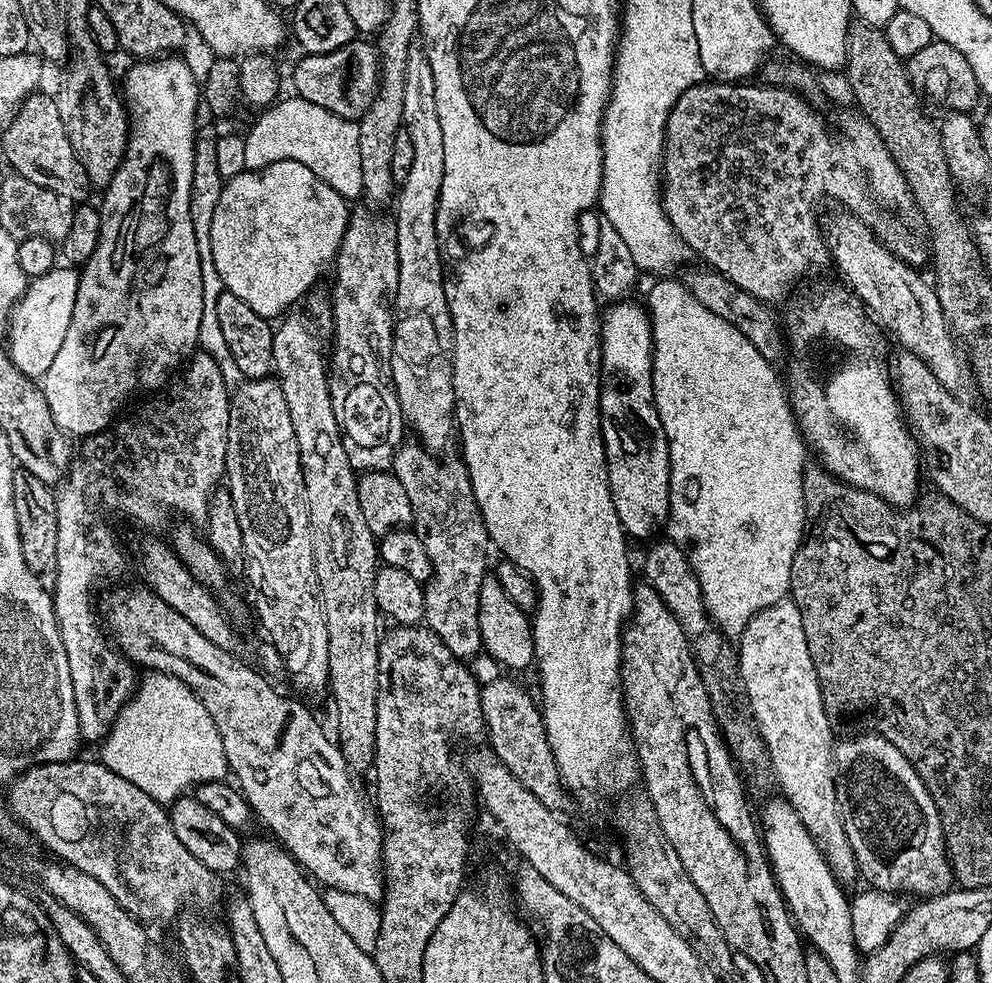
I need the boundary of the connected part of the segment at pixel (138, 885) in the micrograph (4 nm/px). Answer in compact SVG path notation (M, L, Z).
M73 758L64 761L62 764L39 764L34 768L27 768L23 774L12 781L7 789L7 792L9 792L8 797L6 797L6 803L12 815L28 829L35 839L37 836L56 855L53 857L59 858L65 864L73 864L78 870L90 874L90 878L102 882L102 886L106 886L106 890L110 890L110 894L114 894L117 902L134 919L148 926L170 923L179 914L180 907L183 904L197 904L200 908L212 908L220 899L222 899L221 901L225 899L224 888L220 885L221 877L217 873L210 871L206 866L202 866L202 862L198 862L198 858L194 858L194 854L190 854L190 850L186 850L186 846L182 846L182 842L178 842L178 838L174 834L174 826L170 826L168 808L165 805L159 804L154 798L150 798L150 794L138 790L138 786L134 786L134 782L126 782L126 778L118 778L118 774L114 774L114 770L110 770L107 763L101 762L96 758L93 758L93 760L80 759Z

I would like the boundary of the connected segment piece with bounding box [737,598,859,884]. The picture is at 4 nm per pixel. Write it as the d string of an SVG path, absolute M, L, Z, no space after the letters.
M791 598L766 606L738 637L737 668L749 711L767 747L771 771L776 774L781 795L802 818L842 884L859 877L853 848L846 838L837 804L835 745L832 720L825 710L824 693L806 646L802 614Z

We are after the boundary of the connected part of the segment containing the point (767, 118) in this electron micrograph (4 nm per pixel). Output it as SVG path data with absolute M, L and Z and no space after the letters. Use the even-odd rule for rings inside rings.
M701 82L690 86L682 98L672 107L670 118L666 122L664 131L664 154L662 157L662 199L664 209L670 218L670 222L678 234L692 248L697 257L701 256L703 263L711 269L720 272L730 282L736 283L750 295L754 295L760 301L773 302L780 300L803 276L808 276L811 272L816 272L819 268L829 267L830 253L828 251L828 241L822 231L822 224L816 221L816 203L823 196L829 196L832 200L837 200L841 204L841 209L847 210L851 215L857 216L867 228L872 230L876 239L886 245L886 247L913 266L920 266L920 263L927 261L930 256L930 244L926 239L925 229L918 219L918 209L916 202L912 198L912 192L908 189L906 178L902 174L900 167L894 162L890 150L882 142L878 130L874 125L860 115L859 111L844 112L836 120L836 132L828 129L828 124L819 116L812 112L812 108L807 104L805 97L799 92L793 92L791 88L779 86L763 86L752 84L756 82Z

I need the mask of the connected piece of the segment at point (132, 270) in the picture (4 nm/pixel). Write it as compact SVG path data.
M169 54L151 60L140 60L133 63L136 65L124 76L122 98L126 103L126 111L130 117L128 145L114 178L110 178L108 187L103 189L104 201L99 201L98 204L100 209L98 246L92 257L82 265L78 298L74 302L74 318L70 318L70 330L66 330L66 339L62 341L62 346L59 348L50 370L46 370L46 374L42 378L46 406L50 406L50 414L54 414L54 422L58 422L60 429L67 432L72 438L77 438L76 436L87 438L93 436L95 432L105 431L117 419L118 413L116 411L135 392L155 393L159 389L156 387L160 383L163 385L197 351L199 345L199 326L202 323L203 310L202 267L199 262L194 225L190 218L190 190L191 178L194 175L194 146L198 127L196 107L201 107L202 104L202 88L198 83L198 76L192 73L191 66L186 61L179 60L180 58L179 55Z

